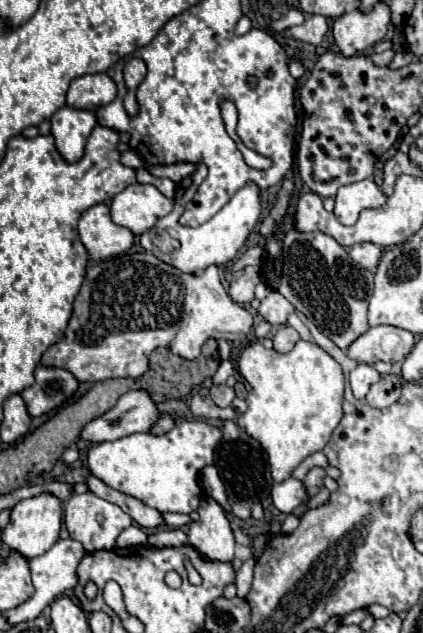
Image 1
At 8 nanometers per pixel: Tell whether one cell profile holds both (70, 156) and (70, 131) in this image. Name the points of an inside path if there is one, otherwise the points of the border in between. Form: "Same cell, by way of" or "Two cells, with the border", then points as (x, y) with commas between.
Same cell, by way of (74, 143)

